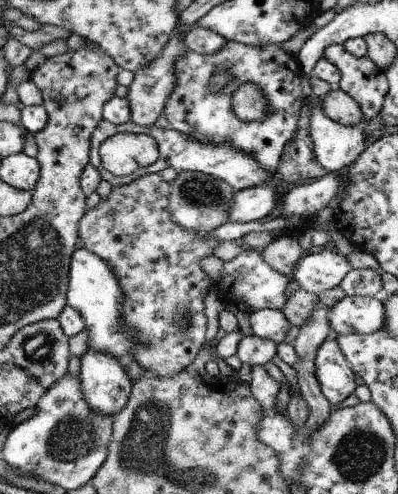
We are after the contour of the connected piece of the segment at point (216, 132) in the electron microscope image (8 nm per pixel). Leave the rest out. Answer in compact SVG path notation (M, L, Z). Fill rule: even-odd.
M226 41L222 51L214 55L201 54L188 49L174 63L176 85L164 107L169 127L190 135L200 143L234 143L238 151L254 155L266 171L276 173L286 143L292 141L298 129L298 119L306 97L302 92L301 78L304 76L301 63L294 54L286 52L280 44L246 45L238 41ZM218 69L228 69L234 79L220 91L210 91L212 77ZM254 83L262 89L268 99L270 115L264 121L242 121L232 109L232 94L240 85Z

